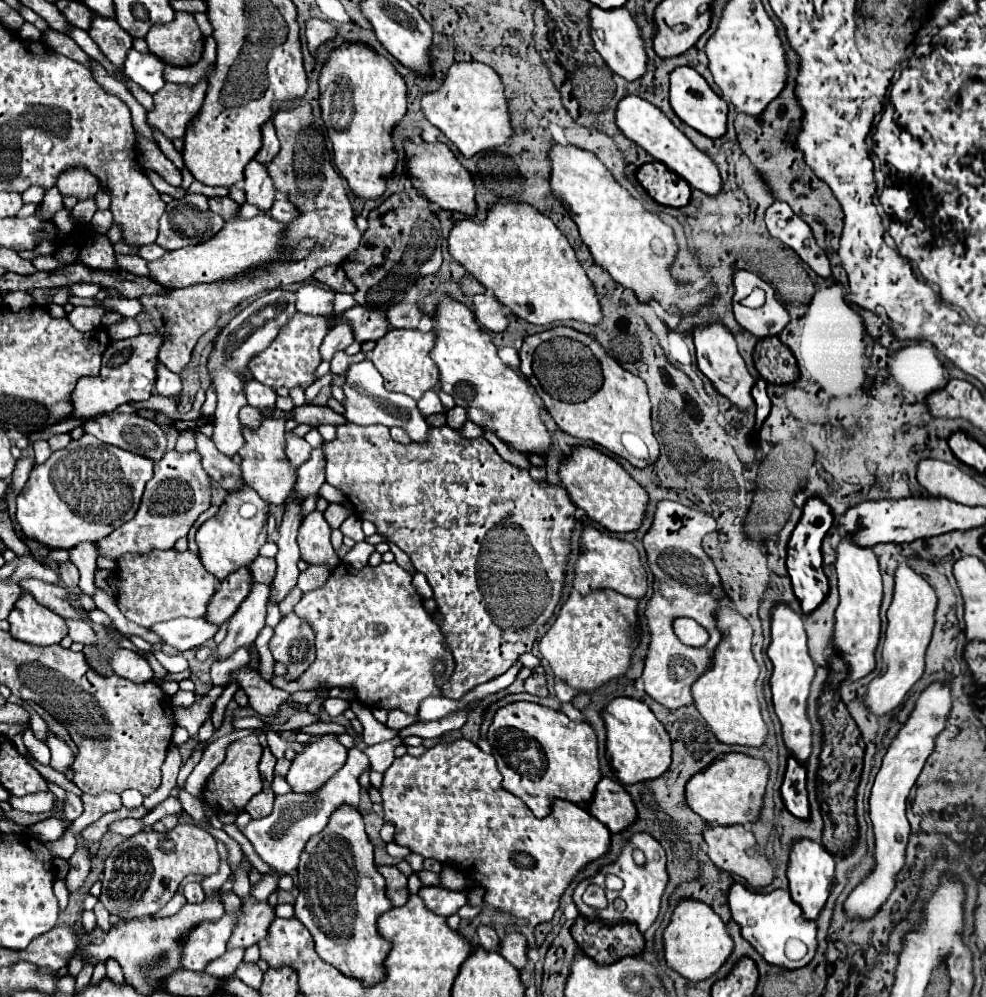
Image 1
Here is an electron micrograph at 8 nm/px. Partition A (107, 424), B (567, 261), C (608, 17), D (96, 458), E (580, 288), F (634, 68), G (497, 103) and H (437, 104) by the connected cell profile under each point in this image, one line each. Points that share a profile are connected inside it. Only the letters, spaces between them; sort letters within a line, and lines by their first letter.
A
B E
C F
D
G H

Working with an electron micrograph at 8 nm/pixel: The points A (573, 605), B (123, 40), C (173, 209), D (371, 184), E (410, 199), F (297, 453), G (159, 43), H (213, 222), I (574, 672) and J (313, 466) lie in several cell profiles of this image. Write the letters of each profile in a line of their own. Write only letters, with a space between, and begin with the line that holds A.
A I
B
C H
D
E
F
G
J

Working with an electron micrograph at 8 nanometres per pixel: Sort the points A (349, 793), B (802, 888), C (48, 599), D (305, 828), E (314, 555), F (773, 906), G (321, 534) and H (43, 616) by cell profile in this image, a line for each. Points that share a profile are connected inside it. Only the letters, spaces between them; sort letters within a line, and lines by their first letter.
A D
B
C
E G
F
H

